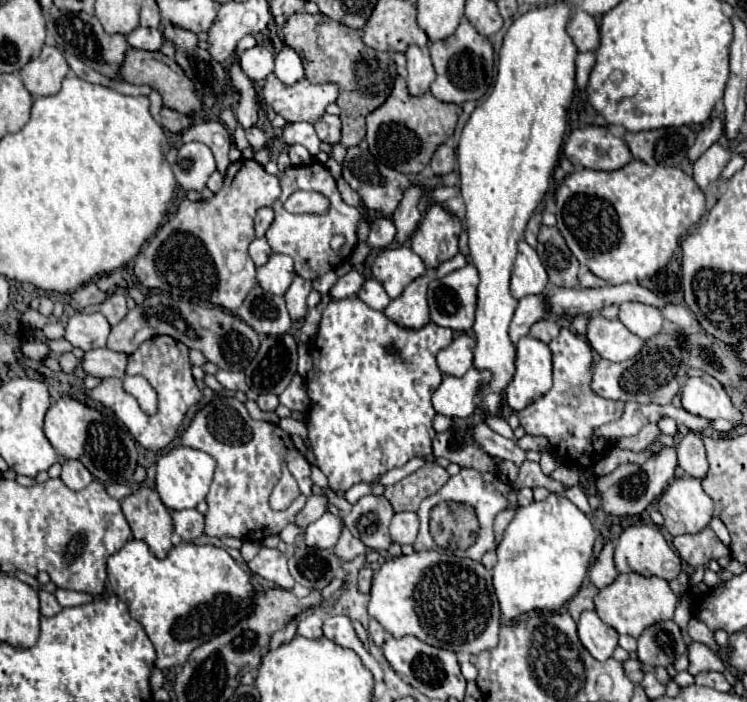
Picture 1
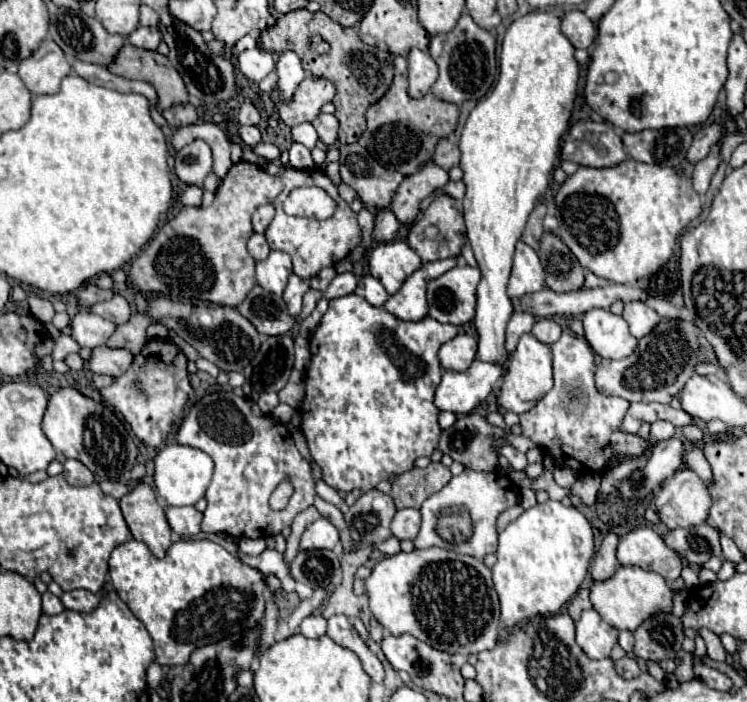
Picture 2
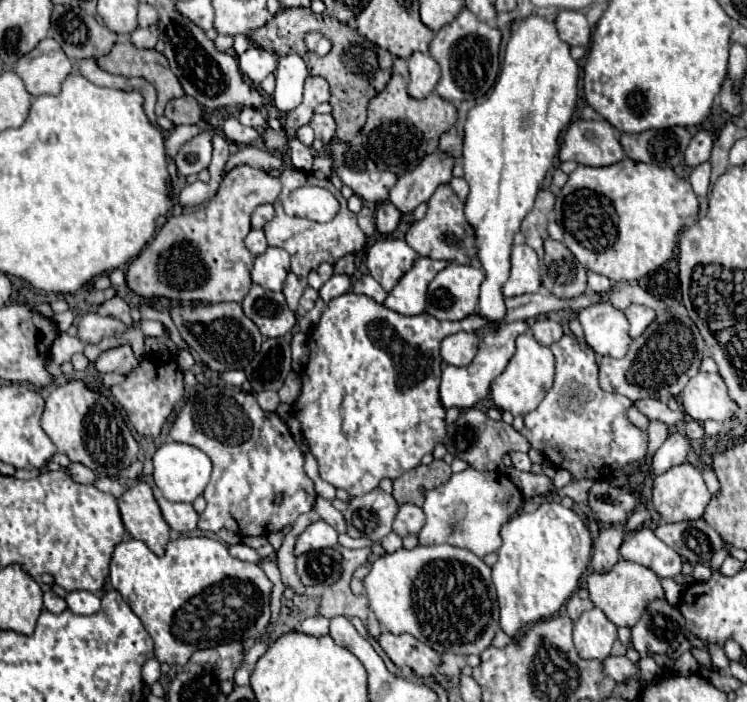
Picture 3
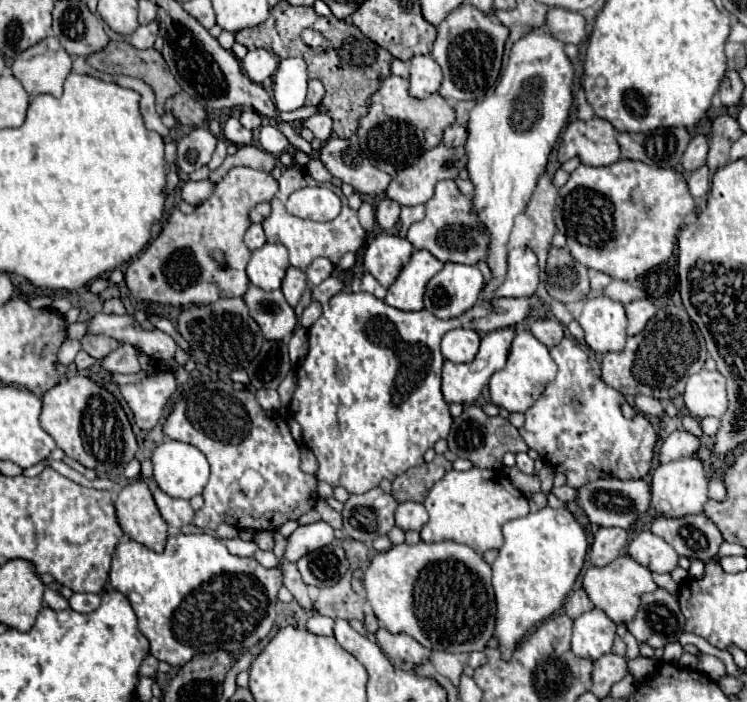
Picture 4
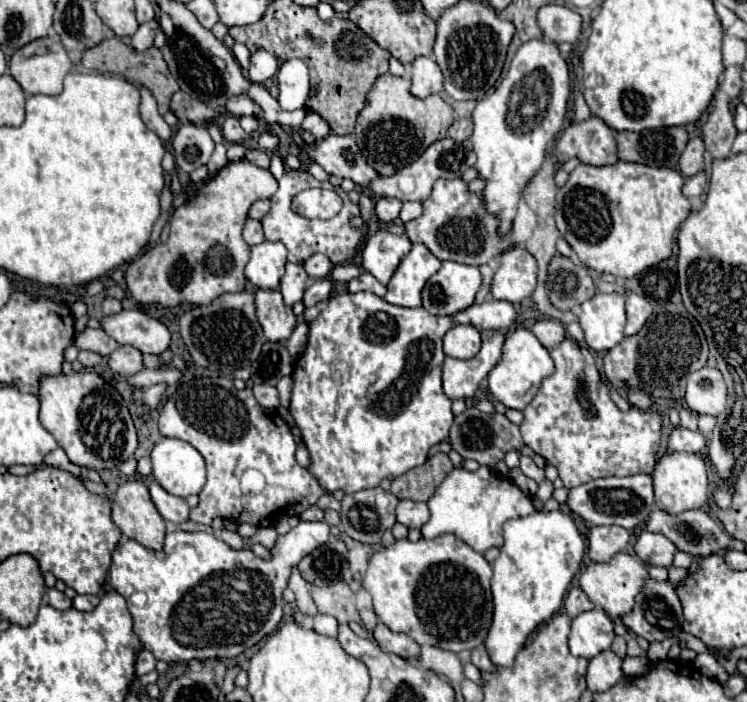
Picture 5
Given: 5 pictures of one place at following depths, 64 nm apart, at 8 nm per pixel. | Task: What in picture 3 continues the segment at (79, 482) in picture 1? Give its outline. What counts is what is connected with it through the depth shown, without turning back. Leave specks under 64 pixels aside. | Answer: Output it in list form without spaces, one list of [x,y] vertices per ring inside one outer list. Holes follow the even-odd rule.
[[[70,462],[70,466],[68,466],[68,474],[70,474],[70,470],[74,470],[74,480],[76,482],[80,482],[80,484],[92,484],[94,480],[96,480],[96,476],[94,476],[94,472],[90,470],[90,468],[86,468],[84,464],[72,464]]]

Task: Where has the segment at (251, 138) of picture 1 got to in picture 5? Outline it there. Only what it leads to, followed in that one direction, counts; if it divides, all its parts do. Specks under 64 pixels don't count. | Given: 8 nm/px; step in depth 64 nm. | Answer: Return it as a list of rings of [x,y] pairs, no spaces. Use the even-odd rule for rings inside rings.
[[[228,116],[224,120],[222,134],[224,134],[226,142],[236,142],[236,144],[242,144],[248,138],[248,134],[242,130],[242,126],[240,126],[240,122],[238,122],[236,116]]]

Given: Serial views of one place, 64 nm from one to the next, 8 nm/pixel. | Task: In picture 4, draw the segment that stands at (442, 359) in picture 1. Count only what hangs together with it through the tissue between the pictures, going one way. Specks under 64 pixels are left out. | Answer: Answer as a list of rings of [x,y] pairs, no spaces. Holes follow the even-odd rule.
[[[450,330],[442,338],[442,356],[450,362],[472,362],[480,346],[480,336],[474,330]]]

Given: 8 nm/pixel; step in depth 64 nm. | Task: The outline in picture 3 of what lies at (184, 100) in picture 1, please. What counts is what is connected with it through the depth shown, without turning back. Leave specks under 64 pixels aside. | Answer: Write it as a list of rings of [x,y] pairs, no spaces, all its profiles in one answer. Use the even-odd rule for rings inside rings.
[[[118,42],[106,58],[98,60],[98,66],[102,66],[102,70],[110,74],[126,78],[138,76],[148,80],[158,92],[158,104],[156,104],[158,116],[164,112],[166,104],[172,98],[184,96],[184,90],[176,74],[170,70],[166,56],[156,50],[140,50],[132,42]]]

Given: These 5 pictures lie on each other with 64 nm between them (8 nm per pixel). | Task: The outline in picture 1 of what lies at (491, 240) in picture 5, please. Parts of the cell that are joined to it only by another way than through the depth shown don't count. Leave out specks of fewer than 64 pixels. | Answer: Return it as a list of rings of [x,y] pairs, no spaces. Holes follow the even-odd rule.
[[[434,204],[410,238],[410,248],[424,260],[426,268],[434,272],[438,264],[458,254],[460,232],[460,220],[450,216],[440,204]]]

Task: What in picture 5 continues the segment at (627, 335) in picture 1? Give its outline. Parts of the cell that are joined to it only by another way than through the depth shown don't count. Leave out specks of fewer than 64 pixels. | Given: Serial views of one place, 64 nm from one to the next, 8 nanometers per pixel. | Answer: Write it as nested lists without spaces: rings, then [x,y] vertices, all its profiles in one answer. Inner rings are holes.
[[[596,294],[582,304],[582,316],[578,318],[586,344],[596,352],[606,352],[622,342],[626,326],[624,296],[620,294]]]

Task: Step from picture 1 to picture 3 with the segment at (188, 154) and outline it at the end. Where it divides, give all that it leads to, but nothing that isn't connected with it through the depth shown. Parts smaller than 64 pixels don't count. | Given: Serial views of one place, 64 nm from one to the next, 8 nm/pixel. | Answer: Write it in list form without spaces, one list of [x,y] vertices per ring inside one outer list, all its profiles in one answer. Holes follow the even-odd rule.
[[[208,132],[196,136],[192,142],[184,144],[182,150],[176,154],[174,162],[182,176],[198,174],[210,166],[212,156],[212,138]]]

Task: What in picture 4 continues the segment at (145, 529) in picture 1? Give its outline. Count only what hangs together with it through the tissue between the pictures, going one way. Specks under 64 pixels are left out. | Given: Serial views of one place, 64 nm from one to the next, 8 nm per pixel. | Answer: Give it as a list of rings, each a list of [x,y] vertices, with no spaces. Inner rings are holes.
[[[134,480],[126,488],[122,488],[114,504],[124,534],[154,552],[164,550],[168,524],[160,516],[152,492],[142,480]]]

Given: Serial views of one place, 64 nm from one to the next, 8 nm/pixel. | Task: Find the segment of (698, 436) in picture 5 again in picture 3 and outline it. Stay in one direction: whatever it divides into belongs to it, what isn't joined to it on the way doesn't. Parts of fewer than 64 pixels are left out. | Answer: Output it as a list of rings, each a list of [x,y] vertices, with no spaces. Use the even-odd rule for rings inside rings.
[[[678,432],[670,434],[666,438],[666,442],[656,450],[654,458],[652,458],[652,474],[664,474],[666,470],[670,470],[672,466],[678,466],[686,460],[686,454],[690,450],[690,440]]]

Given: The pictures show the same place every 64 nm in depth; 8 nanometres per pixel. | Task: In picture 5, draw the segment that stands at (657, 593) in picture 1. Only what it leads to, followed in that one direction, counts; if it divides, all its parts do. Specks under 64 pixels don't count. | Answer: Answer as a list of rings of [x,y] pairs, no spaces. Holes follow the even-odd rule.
[[[620,552],[606,564],[590,564],[588,570],[580,576],[580,588],[596,606],[602,606],[602,610],[612,620],[616,620],[616,618],[626,616],[634,608],[634,598],[640,594],[648,578],[650,578],[648,570],[640,560],[636,560],[634,556],[626,552]]]

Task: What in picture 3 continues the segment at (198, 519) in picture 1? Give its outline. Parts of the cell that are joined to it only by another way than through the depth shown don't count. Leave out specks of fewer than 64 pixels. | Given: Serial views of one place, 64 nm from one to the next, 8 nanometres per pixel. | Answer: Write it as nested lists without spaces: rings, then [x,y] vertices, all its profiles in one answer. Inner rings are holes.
[[[158,498],[160,510],[168,522],[168,526],[176,532],[192,532],[198,528],[198,514],[192,504],[186,502],[168,502],[166,498]]]

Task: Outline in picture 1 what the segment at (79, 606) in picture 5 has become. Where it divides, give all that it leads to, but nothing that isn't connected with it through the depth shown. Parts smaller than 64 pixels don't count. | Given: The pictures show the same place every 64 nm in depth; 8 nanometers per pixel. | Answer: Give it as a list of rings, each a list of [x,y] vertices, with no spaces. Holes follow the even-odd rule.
[[[56,588],[56,590],[54,590],[54,596],[56,596],[56,600],[58,600],[60,606],[80,606],[80,604],[92,602],[92,596],[90,596],[90,594],[72,592],[72,590],[62,590],[62,588]]]

